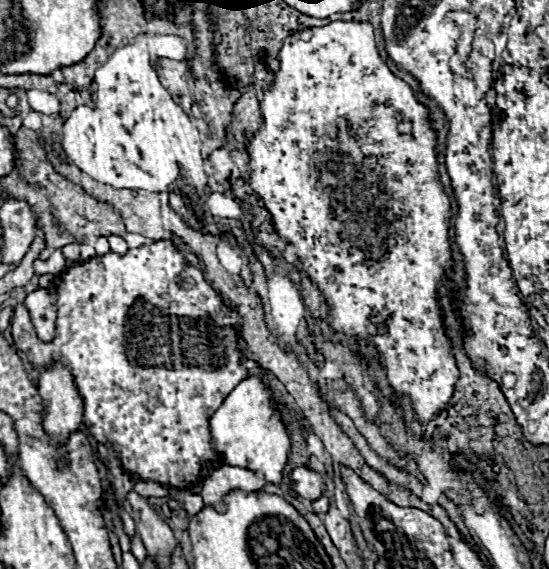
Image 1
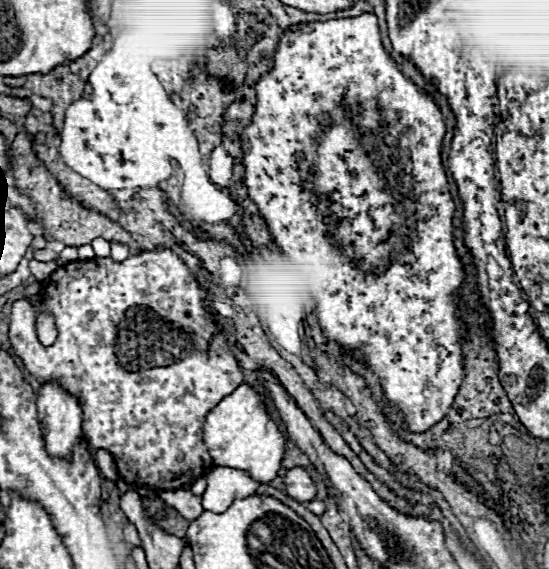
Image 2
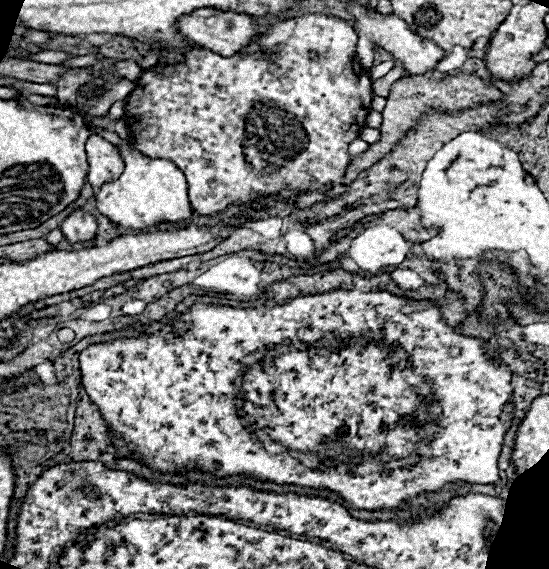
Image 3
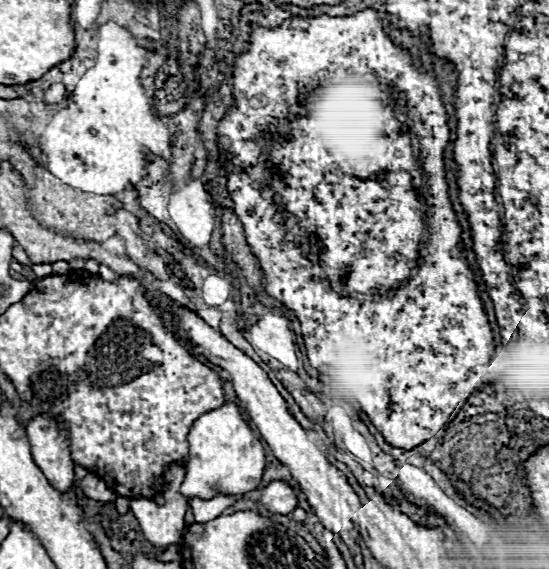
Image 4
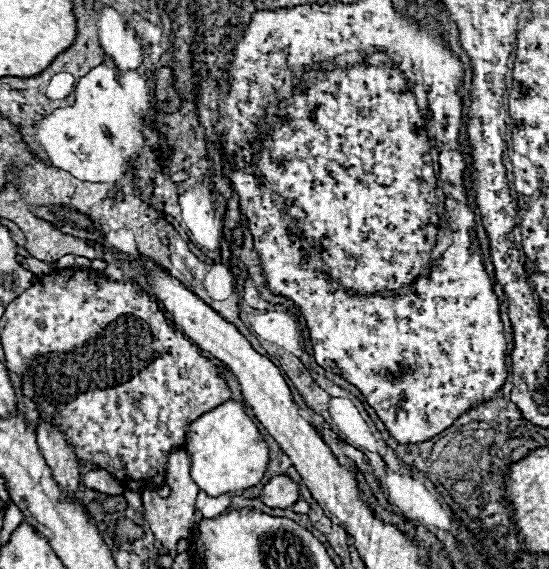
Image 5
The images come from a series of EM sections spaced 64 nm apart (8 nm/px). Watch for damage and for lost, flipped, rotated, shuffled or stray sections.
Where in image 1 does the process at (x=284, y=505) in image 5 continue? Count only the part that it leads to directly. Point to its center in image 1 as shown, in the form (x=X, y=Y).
(x=304, y=483)

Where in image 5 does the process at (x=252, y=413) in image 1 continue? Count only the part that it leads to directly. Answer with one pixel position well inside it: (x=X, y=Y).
(x=227, y=455)

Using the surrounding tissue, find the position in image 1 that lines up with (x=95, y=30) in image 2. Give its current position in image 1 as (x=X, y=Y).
(x=95, y=30)

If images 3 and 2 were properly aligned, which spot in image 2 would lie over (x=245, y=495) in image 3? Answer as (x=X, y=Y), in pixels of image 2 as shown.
(x=481, y=233)

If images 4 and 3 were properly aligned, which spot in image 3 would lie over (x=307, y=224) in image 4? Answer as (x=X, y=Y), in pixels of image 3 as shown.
(x=323, y=348)

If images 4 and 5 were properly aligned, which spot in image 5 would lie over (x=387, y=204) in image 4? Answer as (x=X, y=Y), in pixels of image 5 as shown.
(x=395, y=196)

